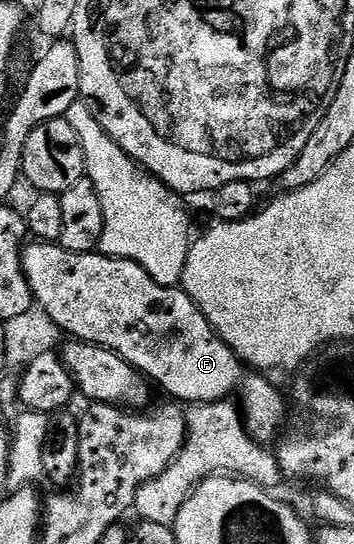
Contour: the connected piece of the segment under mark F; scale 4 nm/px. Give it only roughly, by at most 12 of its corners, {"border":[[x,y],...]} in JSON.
{"border":[[32,242],[35,303],[188,406],[238,404],[249,436],[290,409],[183,287],[129,260]]}

